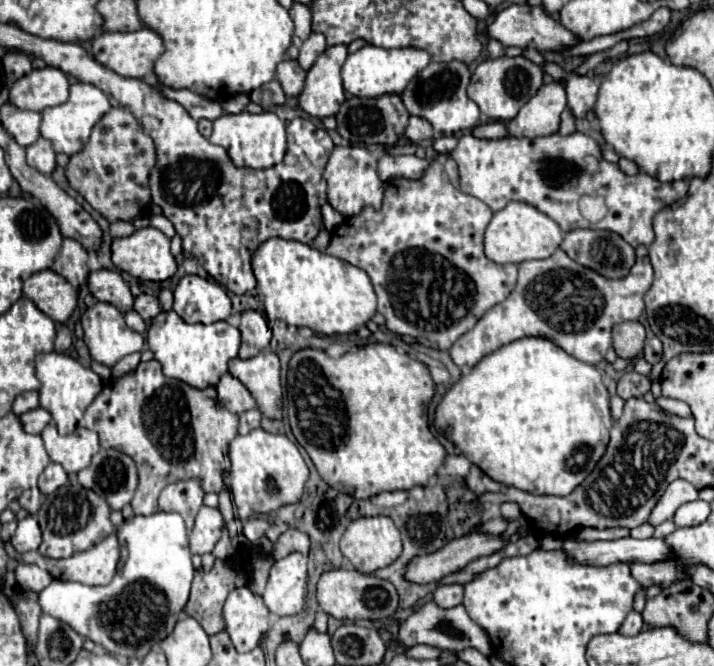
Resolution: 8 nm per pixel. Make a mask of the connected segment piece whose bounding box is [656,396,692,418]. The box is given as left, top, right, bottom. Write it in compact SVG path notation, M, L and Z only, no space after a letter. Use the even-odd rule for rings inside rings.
M660 396L660 398L656 398L656 404L660 404L660 408L664 408L666 412L670 412L670 414L676 414L676 416L690 416L692 412L690 412L690 406L686 404L686 402L682 402L682 400L674 400L674 398L666 398L666 396Z

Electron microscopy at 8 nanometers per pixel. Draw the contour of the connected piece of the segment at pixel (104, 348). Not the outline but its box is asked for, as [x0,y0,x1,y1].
[80,302,144,366]

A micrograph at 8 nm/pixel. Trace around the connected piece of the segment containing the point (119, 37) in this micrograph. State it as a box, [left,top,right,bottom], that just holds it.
[92,28,164,78]

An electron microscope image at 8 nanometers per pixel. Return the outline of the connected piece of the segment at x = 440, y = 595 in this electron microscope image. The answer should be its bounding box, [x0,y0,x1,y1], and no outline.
[434,584,464,608]

